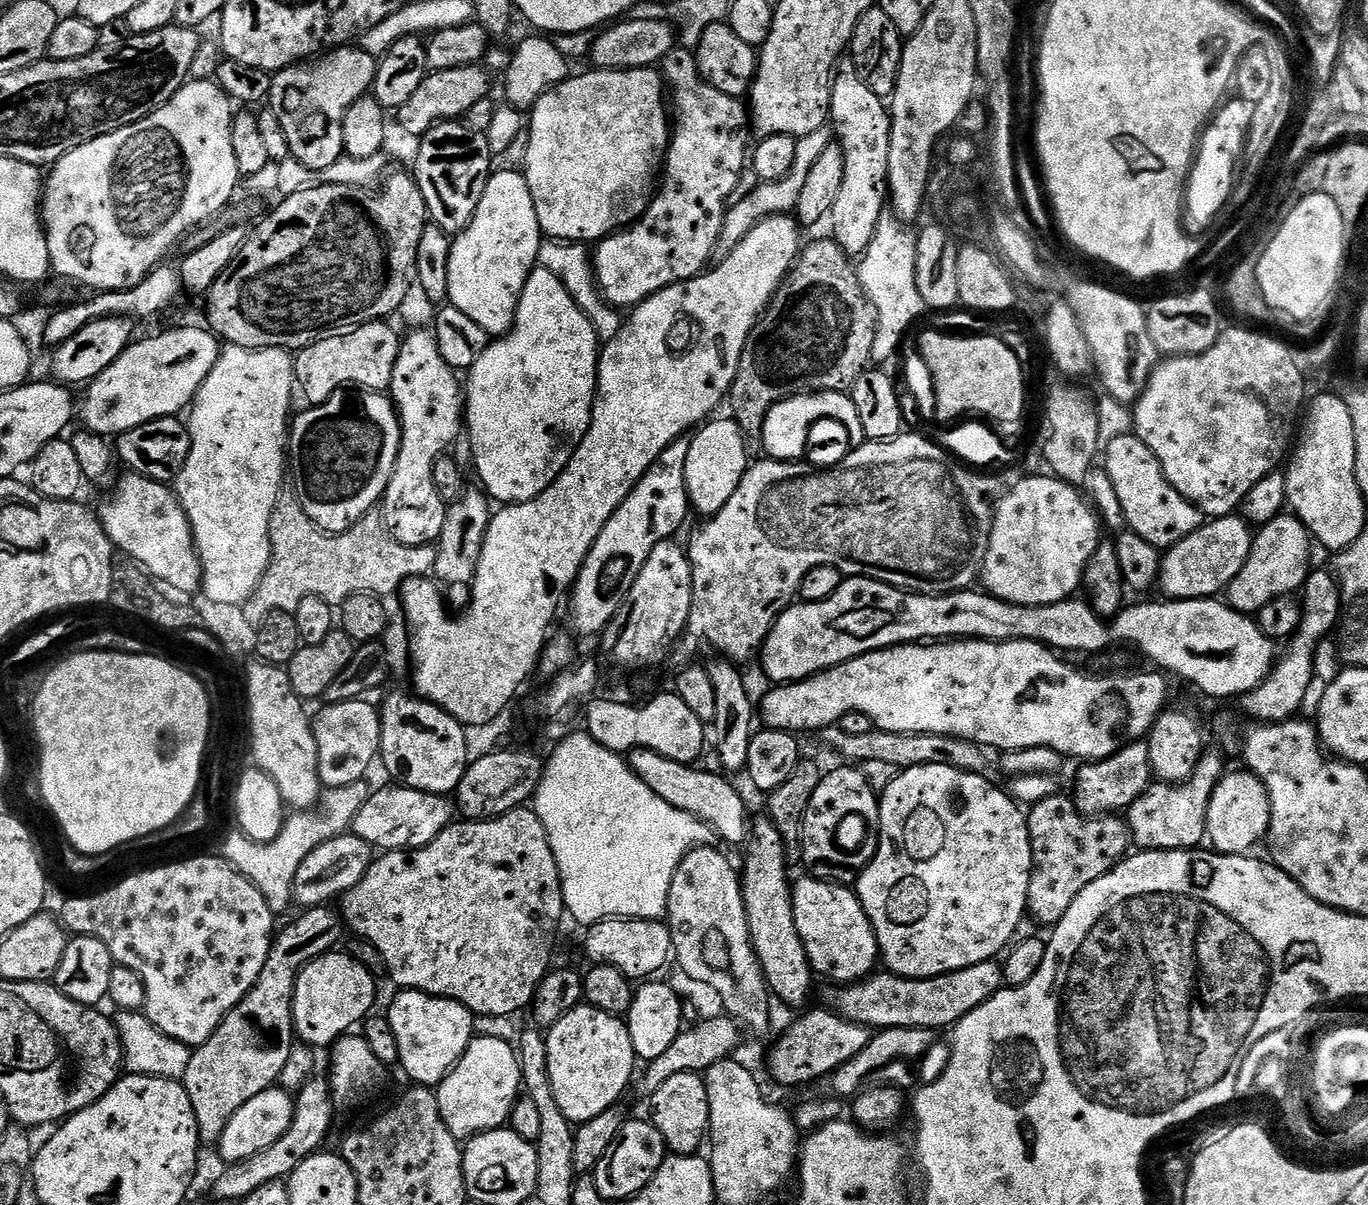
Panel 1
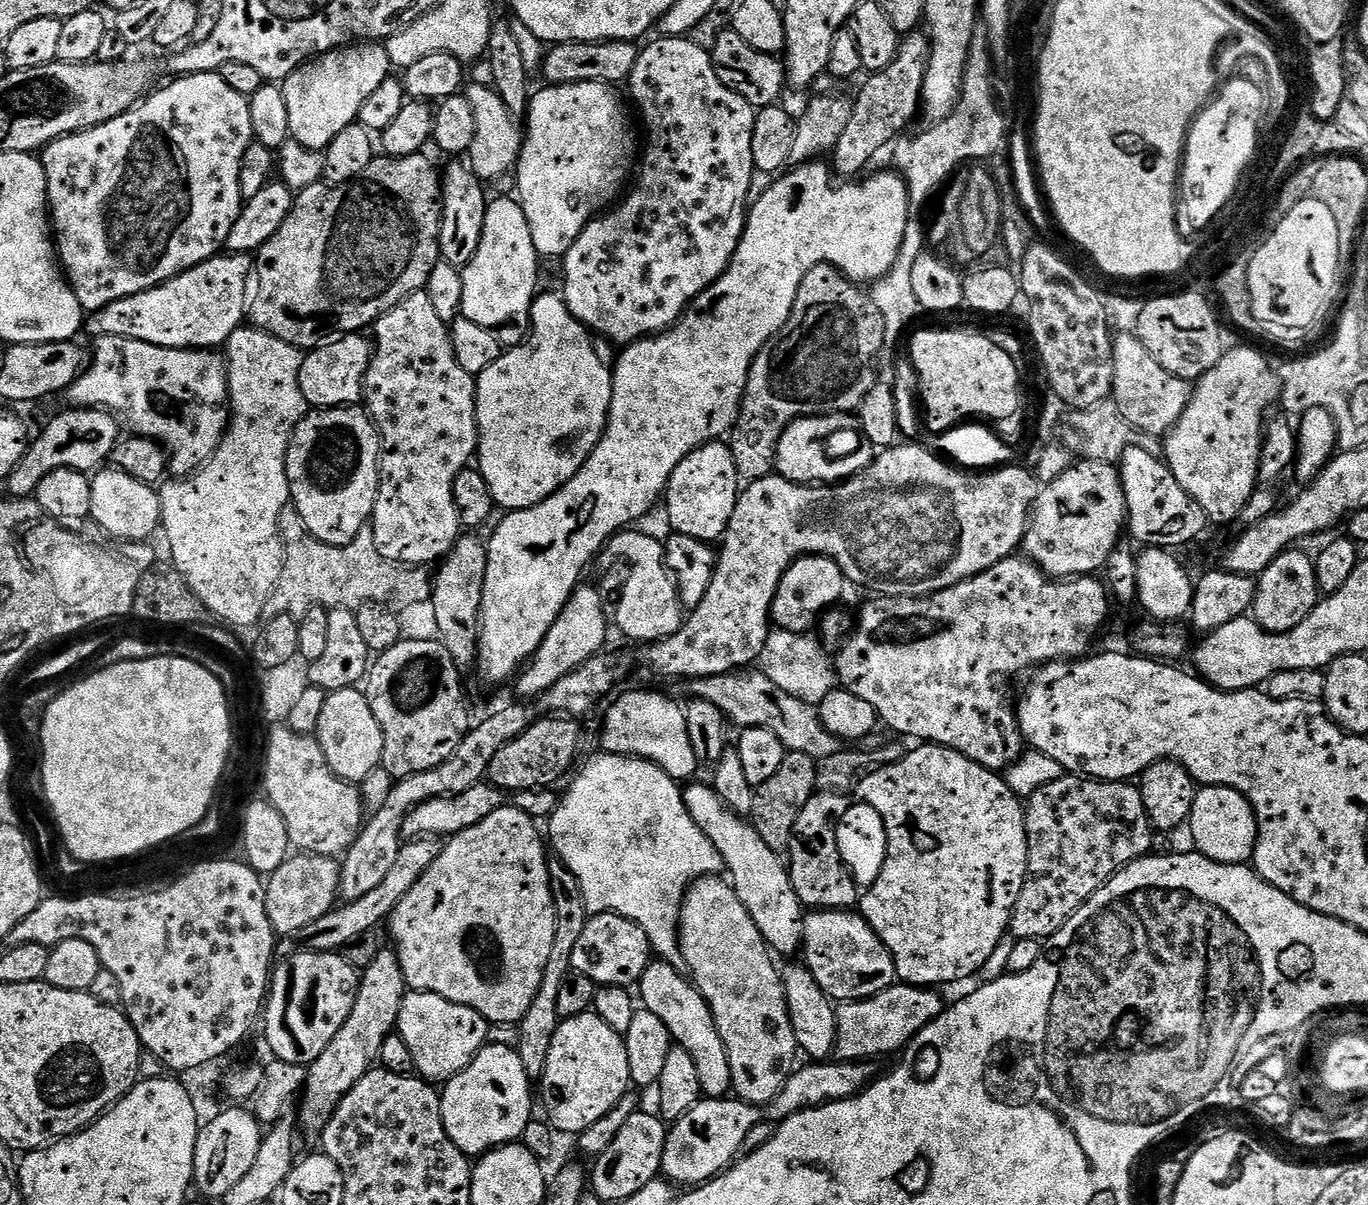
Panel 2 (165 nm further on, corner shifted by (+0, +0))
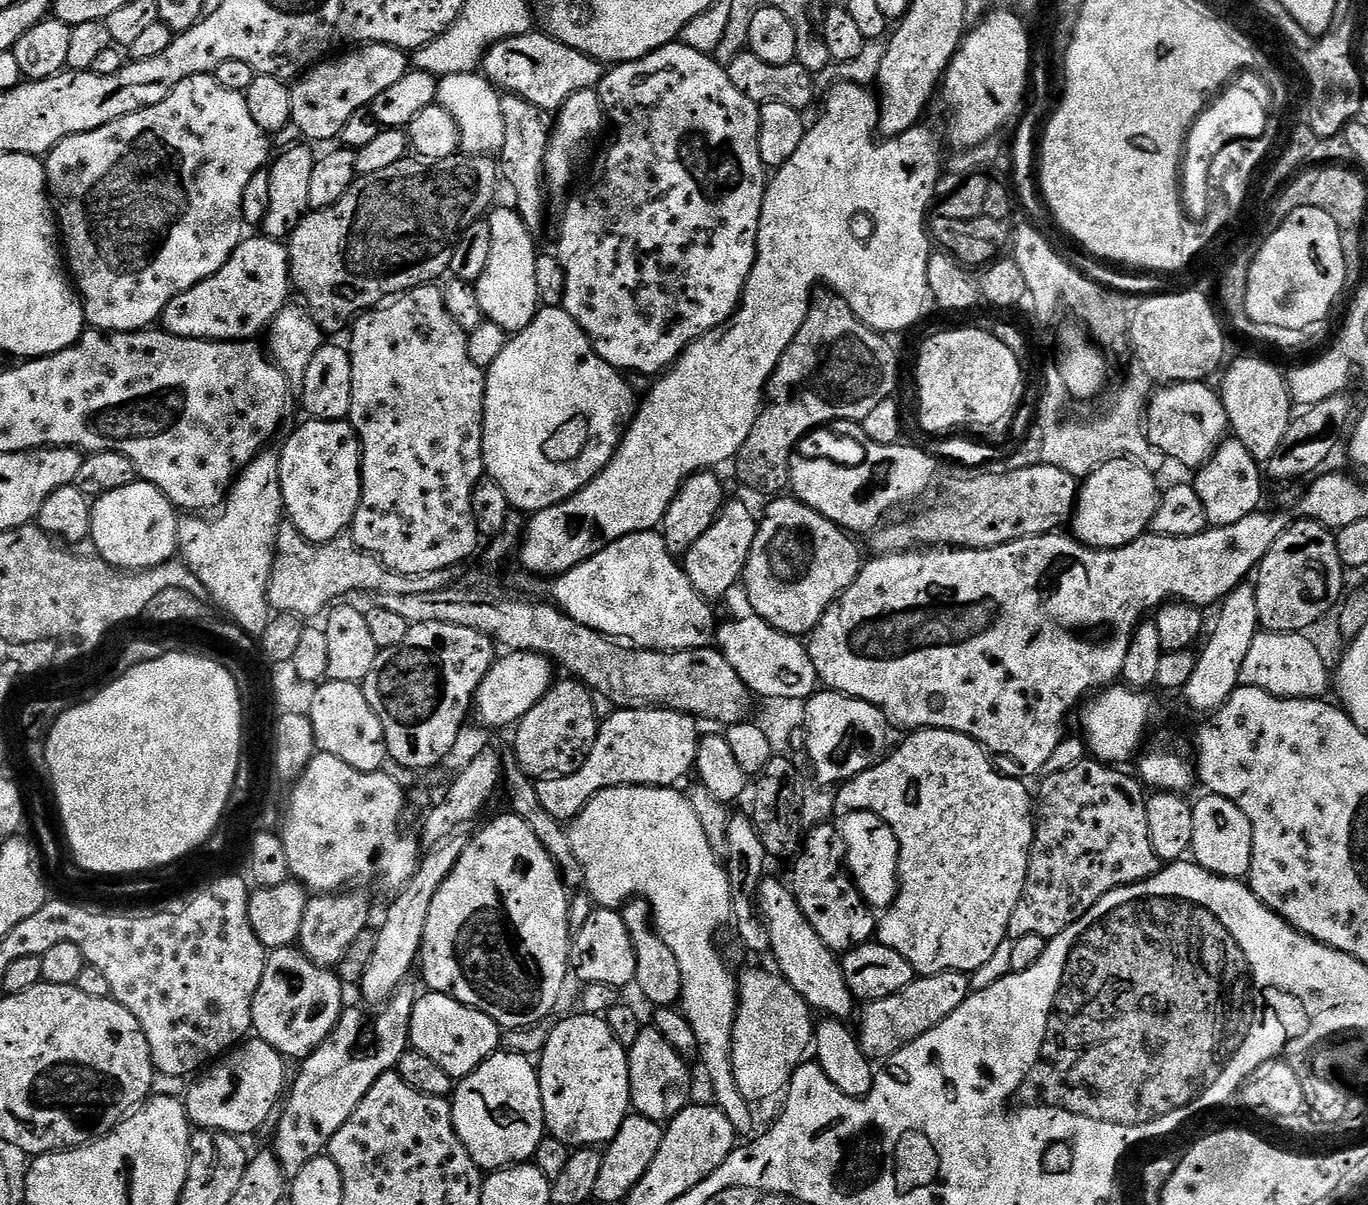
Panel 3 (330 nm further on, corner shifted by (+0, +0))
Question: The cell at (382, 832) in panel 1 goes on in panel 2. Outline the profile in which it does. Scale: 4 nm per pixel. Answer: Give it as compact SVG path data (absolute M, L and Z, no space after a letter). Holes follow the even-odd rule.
M481 782L470 786L457 796L443 796L434 798L430 802L422 802L422 806L412 808L408 811L408 817L404 819L404 840L419 840L422 836L433 838L451 838L457 836L462 830L470 830L470 826L478 826L482 818L490 818L494 810L505 807L509 803L511 807L522 810L527 816L533 818L551 817L552 811L555 810L558 803L557 793L552 790L533 790L530 792L505 792L503 788L491 782Z

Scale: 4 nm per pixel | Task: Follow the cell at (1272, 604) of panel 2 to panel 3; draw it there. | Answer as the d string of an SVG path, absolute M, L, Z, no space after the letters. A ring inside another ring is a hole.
M1318 520L1297 521L1289 523L1254 573L1258 618L1266 632L1307 633L1341 603L1345 591L1346 569L1338 558L1333 529L1325 528Z

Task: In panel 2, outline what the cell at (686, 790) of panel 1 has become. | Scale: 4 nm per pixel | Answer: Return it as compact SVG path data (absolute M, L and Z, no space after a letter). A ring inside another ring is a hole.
M689 783L683 789L684 805L690 818L694 818L702 834L706 834L706 838L714 842L718 854L722 854L727 875L738 898L742 906L746 906L750 918L754 918L754 926L758 926L760 937L767 942L769 949L784 956L792 956L795 952L797 955L804 943L802 917L806 909L792 889L789 865L782 859L781 853L770 850L770 846L762 842L758 830L745 817L737 815L726 806L726 802L722 802L722 798L718 798L711 783L696 783Z

